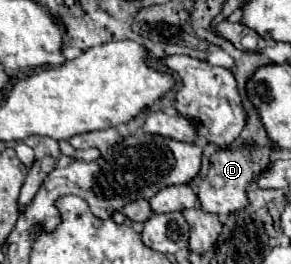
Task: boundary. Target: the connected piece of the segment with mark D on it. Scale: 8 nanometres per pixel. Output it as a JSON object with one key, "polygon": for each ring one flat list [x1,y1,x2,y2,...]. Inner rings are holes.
{"polygon":[[242,147,242,149,222,149,212,155,210,169,206,177,198,183,198,203,200,209,212,215,228,215,248,205,246,187,256,181,256,177,270,165,268,147]]}

